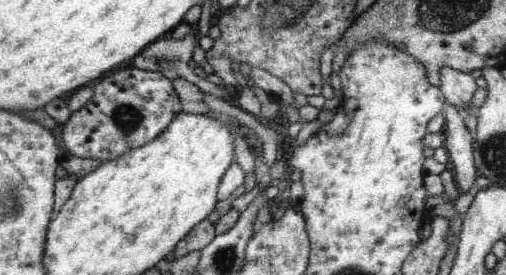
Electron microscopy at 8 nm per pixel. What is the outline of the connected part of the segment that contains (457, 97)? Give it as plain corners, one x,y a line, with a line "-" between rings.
446,67
440,72
441,83
438,85
443,91
447,102
457,106
460,110
470,113
469,104
478,86
471,73
463,73
459,70

